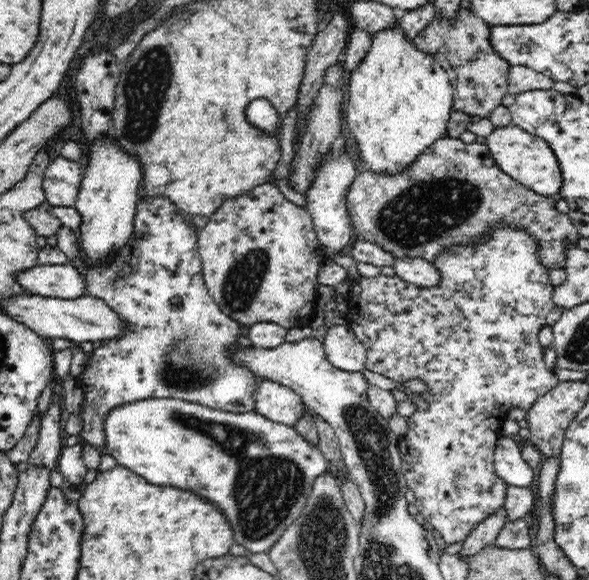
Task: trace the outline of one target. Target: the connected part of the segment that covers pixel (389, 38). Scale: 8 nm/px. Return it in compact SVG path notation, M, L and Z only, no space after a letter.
M388 29L372 36L367 56L350 74L348 102L344 103L344 131L356 139L363 169L378 174L396 175L405 172L420 153L446 136L453 106L453 88L446 70L434 56L421 52L399 29Z

